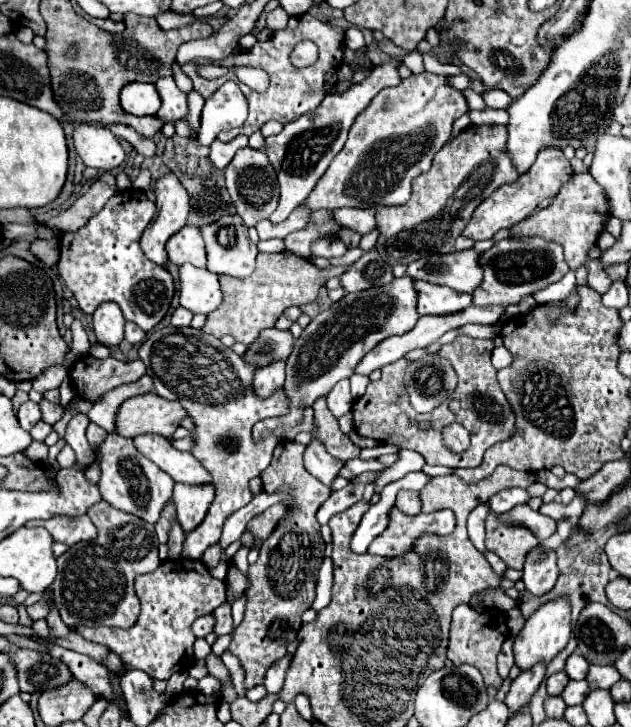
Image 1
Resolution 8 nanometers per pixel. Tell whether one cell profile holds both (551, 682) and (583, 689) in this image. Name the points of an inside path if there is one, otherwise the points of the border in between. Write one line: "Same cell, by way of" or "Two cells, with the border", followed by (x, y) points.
Two cells, with the border (561, 696), (564, 687), (566, 687), (566, 685), (571, 680)

